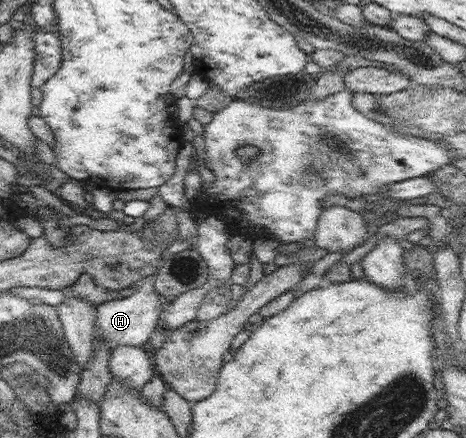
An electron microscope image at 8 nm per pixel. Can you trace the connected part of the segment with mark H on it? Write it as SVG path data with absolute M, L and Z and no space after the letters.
M146 277L135 293L98 305L95 338L101 338L111 349L119 344L143 345L157 330L159 317L167 306L168 301L155 291L152 279Z

